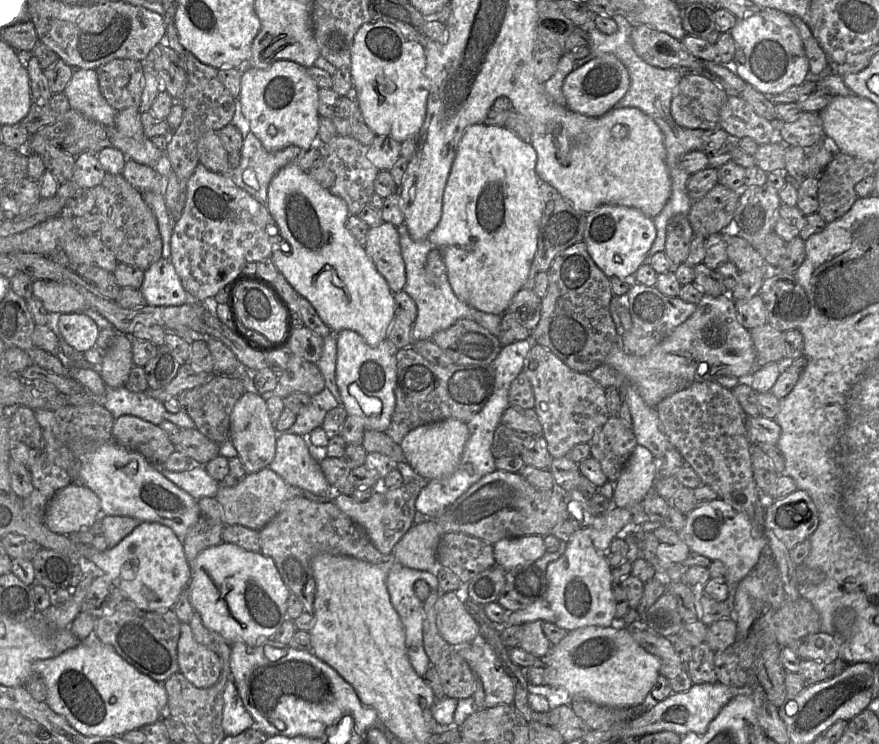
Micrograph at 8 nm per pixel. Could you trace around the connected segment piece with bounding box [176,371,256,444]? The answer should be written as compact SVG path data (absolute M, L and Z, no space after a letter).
M249 371L248 377L241 379L229 376L215 376L209 382L182 391L176 396L179 405L195 424L195 428L207 438L222 444L230 438L230 417L232 410L245 391L254 391L254 375Z

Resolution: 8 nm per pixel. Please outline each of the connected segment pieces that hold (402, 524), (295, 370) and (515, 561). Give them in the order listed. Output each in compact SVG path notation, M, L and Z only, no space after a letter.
M420 476L393 490L381 490L381 487L375 487L375 492L372 496L363 502L356 501L351 495L340 494L334 500L334 503L342 512L364 529L381 554L389 557L398 541L414 524L416 514L415 502L428 482L428 479Z
M291 354L286 369L278 374L275 388L262 394L265 400L272 396L284 398L293 392L304 392L313 396L325 387L325 379L317 363L295 354Z
M527 535L516 538L505 538L493 544L496 564L509 571L517 566L534 563L547 551L544 537Z

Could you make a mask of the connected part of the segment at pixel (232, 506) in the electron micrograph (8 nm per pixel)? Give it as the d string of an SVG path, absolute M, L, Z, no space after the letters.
M270 467L246 474L243 478L239 478L238 484L233 487L220 483L216 494L216 499L223 511L225 526L238 524L257 531L260 531L277 515L287 500L294 497L303 497L315 502L333 501L328 497L316 495L308 490L288 484Z

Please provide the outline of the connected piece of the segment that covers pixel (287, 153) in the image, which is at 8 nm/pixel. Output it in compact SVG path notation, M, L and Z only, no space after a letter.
M249 131L247 135L243 137L243 146L241 149L241 159L239 165L230 169L227 173L220 173L225 177L231 179L238 187L247 191L257 200L262 203L267 203L268 198L268 186L274 175L287 164L293 163L298 165L305 171L308 171L313 162L321 157L320 146L324 143L315 143L315 145L309 149L302 149L297 146L287 146L276 152L267 151L260 140Z

